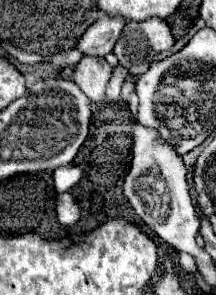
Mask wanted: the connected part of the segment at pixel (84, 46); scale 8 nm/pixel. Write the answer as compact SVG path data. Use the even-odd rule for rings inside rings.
M100 16L88 30L82 34L76 48L86 56L106 56L112 52L126 20L124 18L112 18L112 16Z

